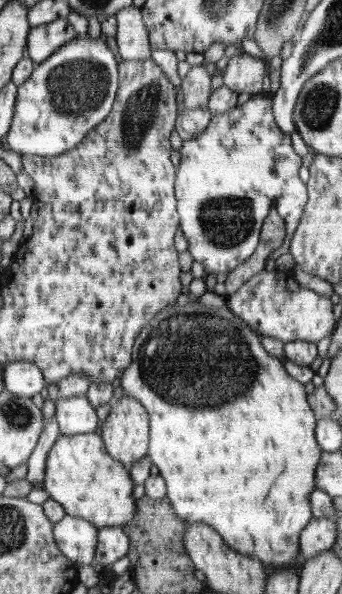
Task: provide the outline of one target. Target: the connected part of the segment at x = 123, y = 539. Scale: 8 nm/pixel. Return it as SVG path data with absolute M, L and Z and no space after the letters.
M122 526L98 529L93 563L112 566L116 560L128 555L129 550L130 537Z

